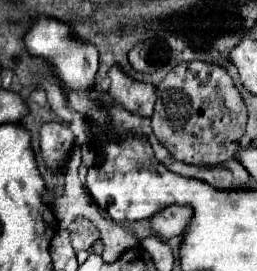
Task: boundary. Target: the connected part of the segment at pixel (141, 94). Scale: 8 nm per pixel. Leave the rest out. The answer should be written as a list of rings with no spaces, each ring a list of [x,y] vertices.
[[[114,66],[108,72],[108,76],[110,76],[108,94],[116,104],[122,104],[132,114],[140,114],[146,118],[152,116],[152,108],[156,102],[156,88],[152,84],[142,84],[128,78],[126,74],[122,74],[118,66]]]

